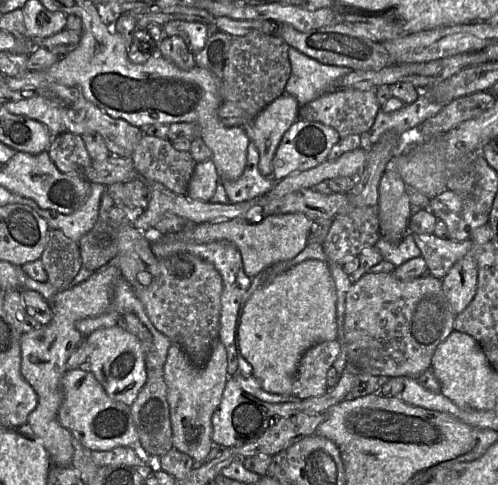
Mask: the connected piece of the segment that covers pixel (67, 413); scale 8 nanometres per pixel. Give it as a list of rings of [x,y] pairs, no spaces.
[[[80,368],[67,371],[61,385],[63,401],[58,410],[58,420],[85,448],[109,451],[116,447],[138,446],[138,433],[130,407],[112,399],[91,372]]]

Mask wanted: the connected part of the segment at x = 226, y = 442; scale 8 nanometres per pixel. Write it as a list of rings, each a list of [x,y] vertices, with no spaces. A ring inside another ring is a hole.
[[[349,362],[347,363],[339,383],[328,388],[325,394],[309,399],[294,400],[285,403],[269,403],[262,401],[244,391],[230,376],[225,385],[221,403],[212,416],[212,441],[215,446],[241,447],[257,440],[270,426],[281,418],[287,418],[299,413],[320,413],[343,401],[356,384],[361,373]]]

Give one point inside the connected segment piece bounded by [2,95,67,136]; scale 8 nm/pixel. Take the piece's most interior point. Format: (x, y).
(37, 107)

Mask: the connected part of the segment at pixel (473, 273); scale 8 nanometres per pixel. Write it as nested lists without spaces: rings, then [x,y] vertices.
[[[471,255],[456,262],[442,279],[443,291],[452,311],[459,315],[471,303],[477,292],[478,268]]]

